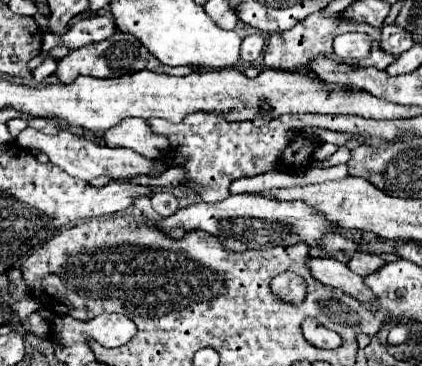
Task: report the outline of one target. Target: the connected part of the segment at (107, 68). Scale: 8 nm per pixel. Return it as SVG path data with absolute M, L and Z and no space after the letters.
M115 31L111 39L99 41L99 43L91 43L79 49L69 51L67 57L63 57L57 63L57 77L61 83L71 83L75 77L79 75L91 75L91 77L119 77L119 75L129 75L129 73L137 73L141 69L149 69L155 73L165 73L165 75L187 75L193 71L193 67L169 67L159 63L147 49L145 45L133 37L131 33L123 33L123 31Z

